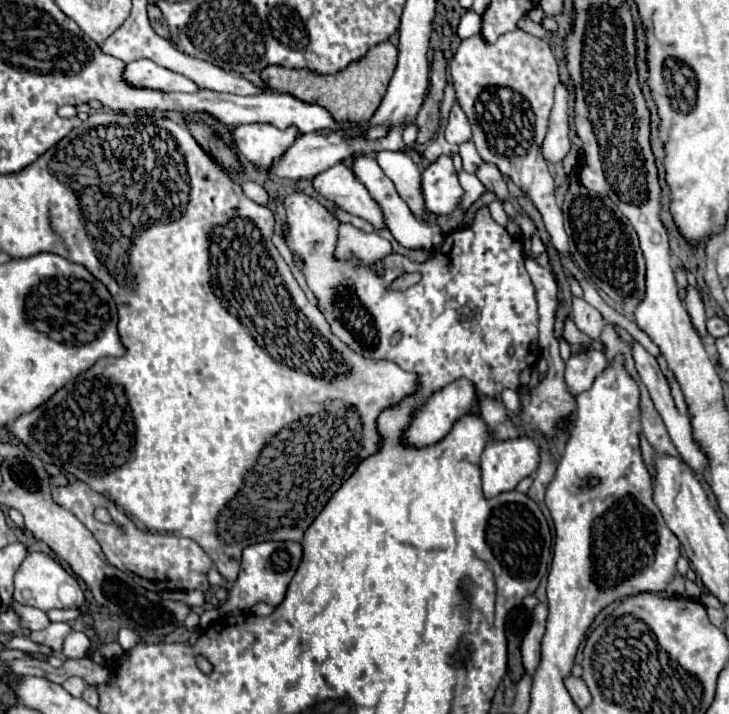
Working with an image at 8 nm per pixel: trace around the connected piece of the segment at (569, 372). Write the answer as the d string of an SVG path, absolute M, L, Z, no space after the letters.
M584 348L580 354L572 354L566 362L566 386L568 392L576 398L586 392L594 378L606 368L606 358L600 350Z

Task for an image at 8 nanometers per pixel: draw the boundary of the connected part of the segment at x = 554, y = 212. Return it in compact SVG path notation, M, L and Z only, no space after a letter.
M512 30L498 38L498 42L488 44L482 34L474 34L466 40L462 40L454 52L454 58L450 60L450 74L456 88L458 102L462 110L468 116L468 122L472 126L472 138L476 144L478 154L482 160L492 162L498 166L502 174L512 178L512 182L532 198L536 208L540 210L546 230L552 238L552 244L560 254L568 256L568 236L564 232L562 224L562 210L556 206L554 198L554 180L548 172L548 164L542 156L542 142L550 126L550 112L554 106L554 88L558 86L558 62L542 38L536 38L524 30Z

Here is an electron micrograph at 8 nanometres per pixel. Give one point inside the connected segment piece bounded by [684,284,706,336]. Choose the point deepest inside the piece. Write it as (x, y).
(692, 299)

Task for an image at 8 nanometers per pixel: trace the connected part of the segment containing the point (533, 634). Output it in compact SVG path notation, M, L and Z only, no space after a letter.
M538 604L532 612L532 626L528 630L528 634L522 640L522 662L524 668L530 676L536 674L538 666L540 666L540 658L542 658L542 638L546 632L546 618L548 618L548 608L546 604Z

